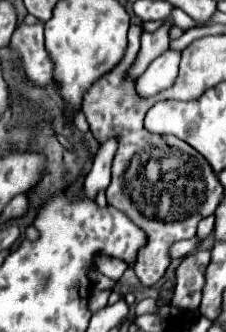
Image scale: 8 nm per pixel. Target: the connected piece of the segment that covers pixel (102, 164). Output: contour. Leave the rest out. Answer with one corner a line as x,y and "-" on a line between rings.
109,137
97,151
95,155
95,163
93,169
89,171
87,179
85,179
85,189
83,193
93,199
93,191
89,187
95,187
95,197
99,191
105,191
109,187
109,179
111,179
111,161
113,155
117,151
117,137

